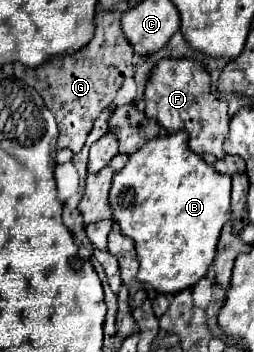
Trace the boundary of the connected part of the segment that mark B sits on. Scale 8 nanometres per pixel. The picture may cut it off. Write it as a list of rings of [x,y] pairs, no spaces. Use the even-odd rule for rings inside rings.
[[[184,131],[156,137],[130,155],[126,167],[114,175],[110,203],[122,233],[136,243],[136,253],[140,257],[138,279],[142,283],[152,285],[164,295],[174,295],[194,287],[208,273],[216,257],[220,231],[230,221],[230,187],[230,175],[216,173],[212,165],[188,149]]]

